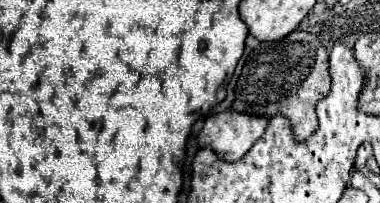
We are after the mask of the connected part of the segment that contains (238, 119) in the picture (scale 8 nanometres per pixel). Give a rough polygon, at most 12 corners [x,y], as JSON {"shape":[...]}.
{"shape":[[222,111],[196,137],[236,161],[264,135],[268,119]]}

